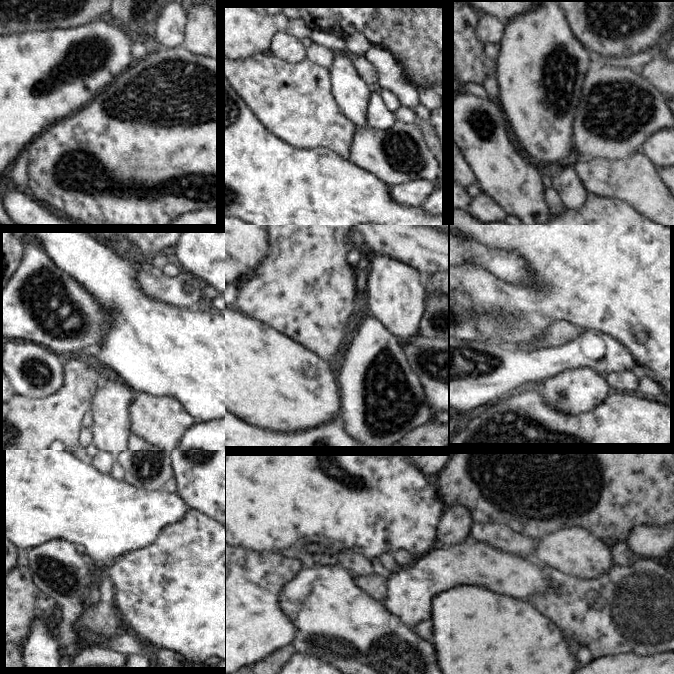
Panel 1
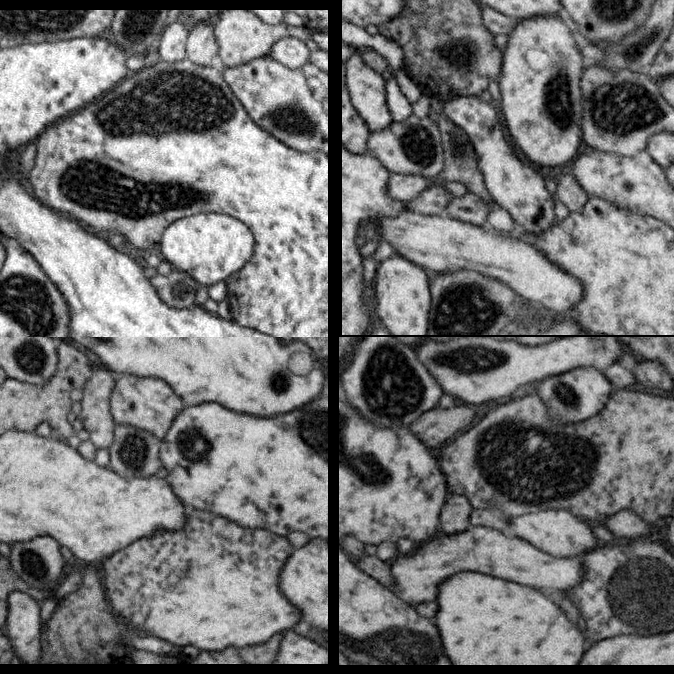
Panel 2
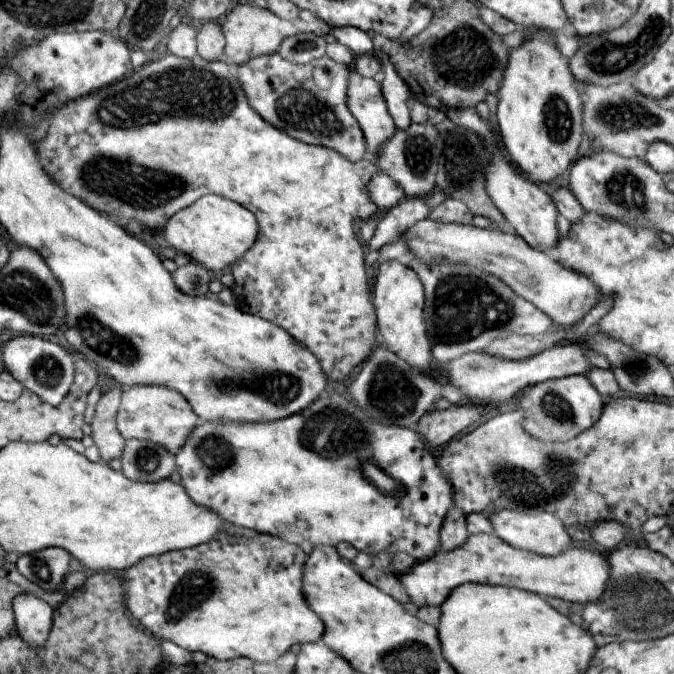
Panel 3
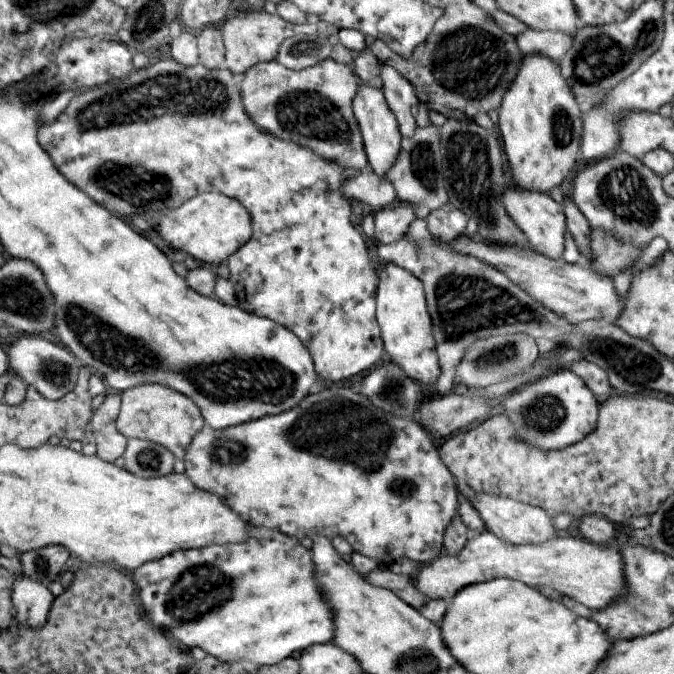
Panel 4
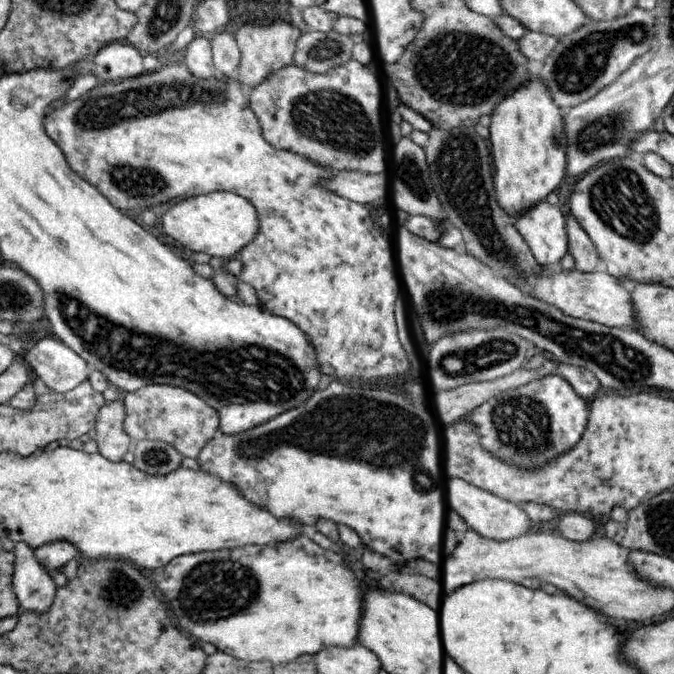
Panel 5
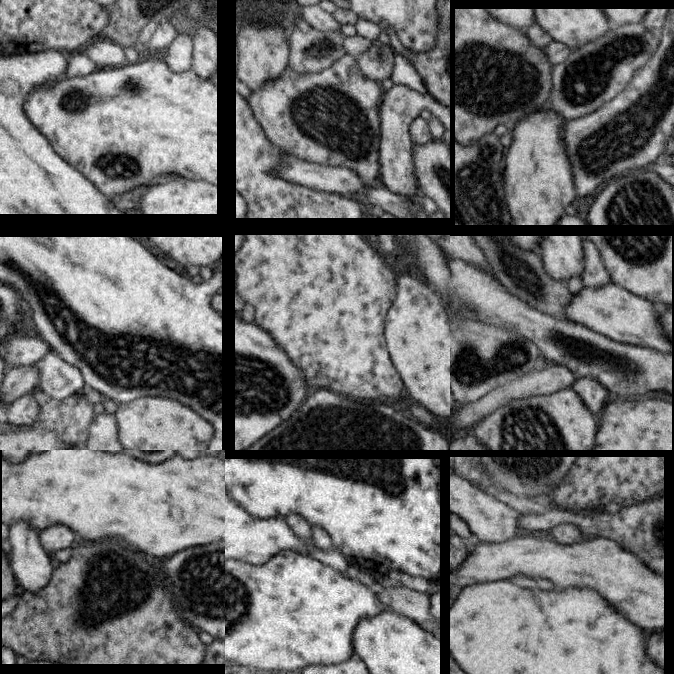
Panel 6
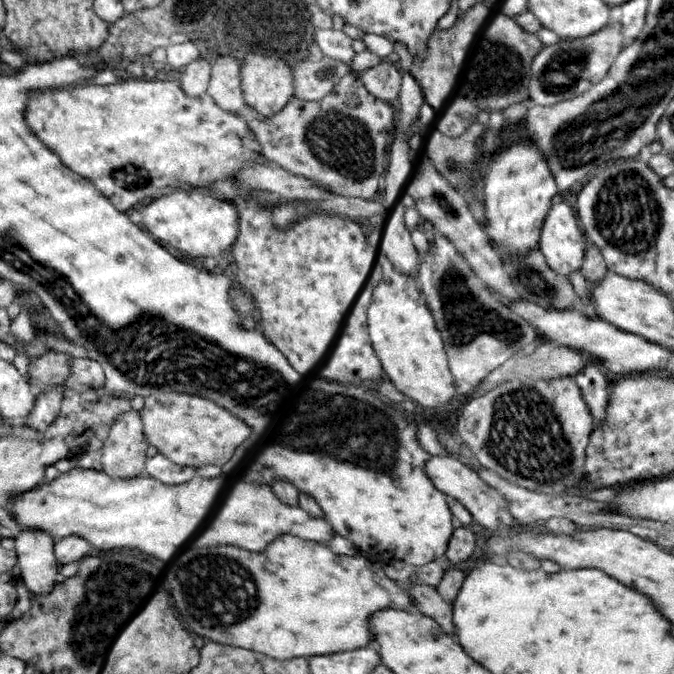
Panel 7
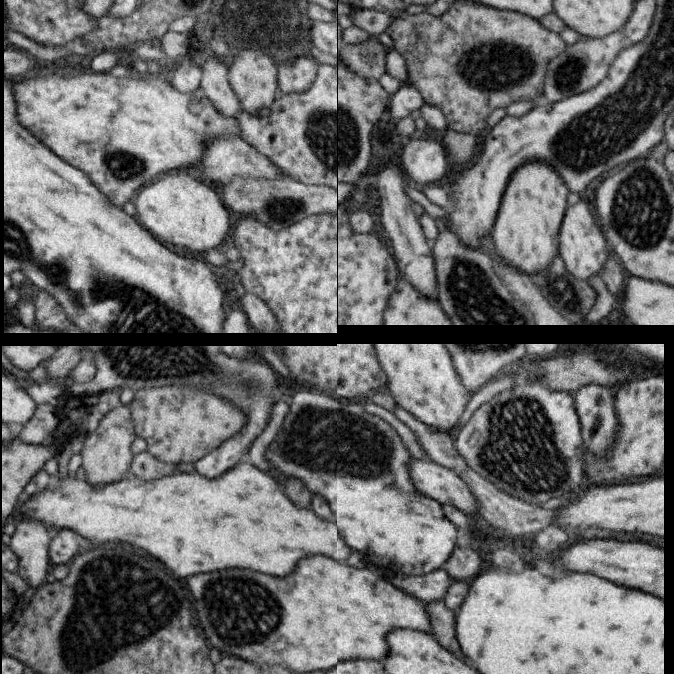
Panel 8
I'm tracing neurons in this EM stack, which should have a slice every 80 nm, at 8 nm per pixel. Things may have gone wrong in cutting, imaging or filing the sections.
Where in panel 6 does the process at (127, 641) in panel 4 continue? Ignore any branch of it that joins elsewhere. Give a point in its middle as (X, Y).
(105, 611)

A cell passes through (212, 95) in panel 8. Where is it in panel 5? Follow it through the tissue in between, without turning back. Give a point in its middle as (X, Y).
(226, 54)

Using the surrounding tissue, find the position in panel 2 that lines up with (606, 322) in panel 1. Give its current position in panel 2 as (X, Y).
(615, 327)

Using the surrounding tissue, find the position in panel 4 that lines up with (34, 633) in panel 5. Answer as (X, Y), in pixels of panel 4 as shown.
(30, 633)

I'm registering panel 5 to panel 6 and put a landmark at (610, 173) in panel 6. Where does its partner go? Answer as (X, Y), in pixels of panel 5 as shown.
(598, 166)

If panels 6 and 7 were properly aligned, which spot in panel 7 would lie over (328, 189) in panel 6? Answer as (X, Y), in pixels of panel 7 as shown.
(328, 202)

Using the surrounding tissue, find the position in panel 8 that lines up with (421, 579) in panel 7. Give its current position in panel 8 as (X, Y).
(419, 590)

